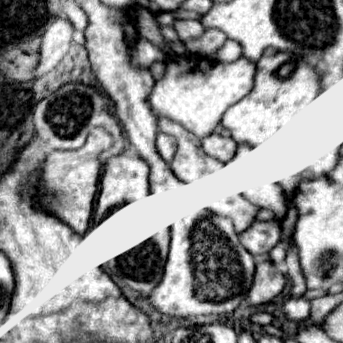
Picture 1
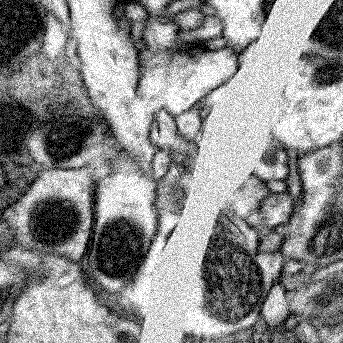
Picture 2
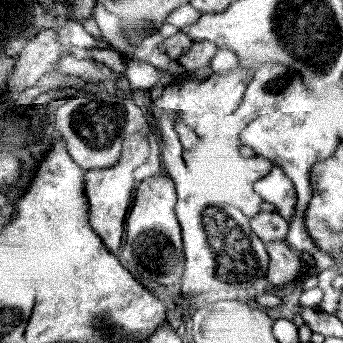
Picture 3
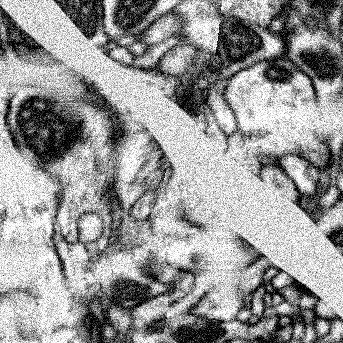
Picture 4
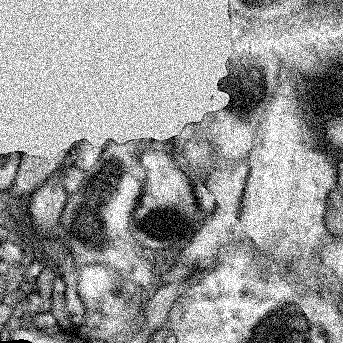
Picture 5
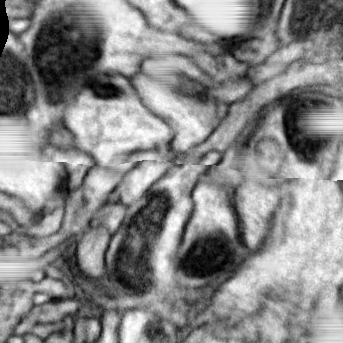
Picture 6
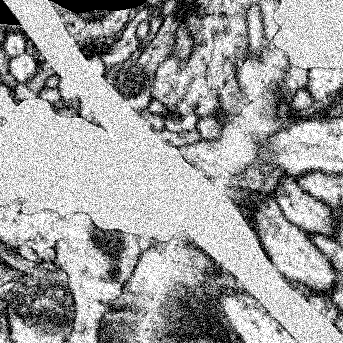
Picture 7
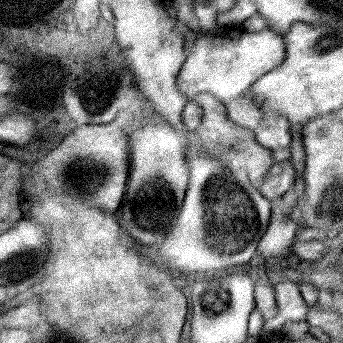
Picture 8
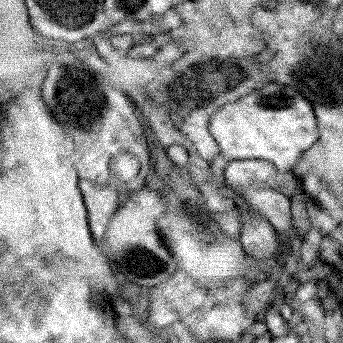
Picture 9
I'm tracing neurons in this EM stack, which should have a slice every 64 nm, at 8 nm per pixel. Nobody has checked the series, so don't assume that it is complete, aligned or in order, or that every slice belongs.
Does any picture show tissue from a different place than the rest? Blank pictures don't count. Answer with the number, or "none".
7

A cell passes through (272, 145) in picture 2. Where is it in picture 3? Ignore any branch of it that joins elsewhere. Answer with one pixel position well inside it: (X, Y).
(277, 189)

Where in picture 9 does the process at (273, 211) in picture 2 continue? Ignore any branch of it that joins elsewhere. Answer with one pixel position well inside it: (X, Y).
(231, 224)

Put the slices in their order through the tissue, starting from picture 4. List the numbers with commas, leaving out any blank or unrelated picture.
4, 9, 5, 6, 3, 1, 8, 2

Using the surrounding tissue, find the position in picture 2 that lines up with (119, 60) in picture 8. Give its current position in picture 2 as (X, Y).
(91, 107)

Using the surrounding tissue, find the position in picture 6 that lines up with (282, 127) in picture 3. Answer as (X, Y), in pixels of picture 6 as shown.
(130, 124)

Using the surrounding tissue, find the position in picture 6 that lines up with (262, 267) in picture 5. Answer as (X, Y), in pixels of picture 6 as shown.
(306, 320)

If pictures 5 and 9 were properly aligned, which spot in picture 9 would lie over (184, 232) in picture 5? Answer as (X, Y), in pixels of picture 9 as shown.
(118, 265)

